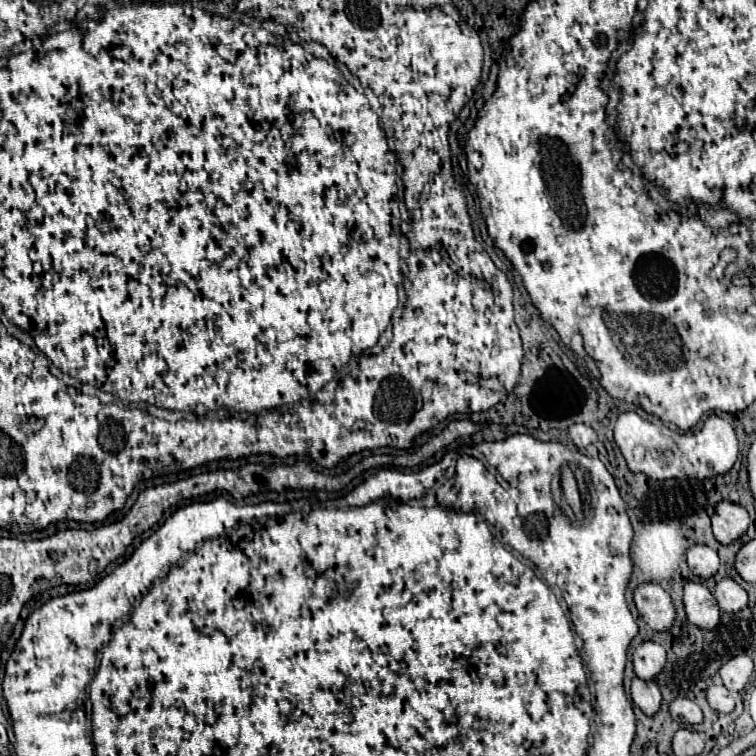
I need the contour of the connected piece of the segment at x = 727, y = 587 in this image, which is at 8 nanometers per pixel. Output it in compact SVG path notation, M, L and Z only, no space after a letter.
M731 577L717 581L713 595L721 611L741 611L747 605L747 591L739 583L735 583Z

